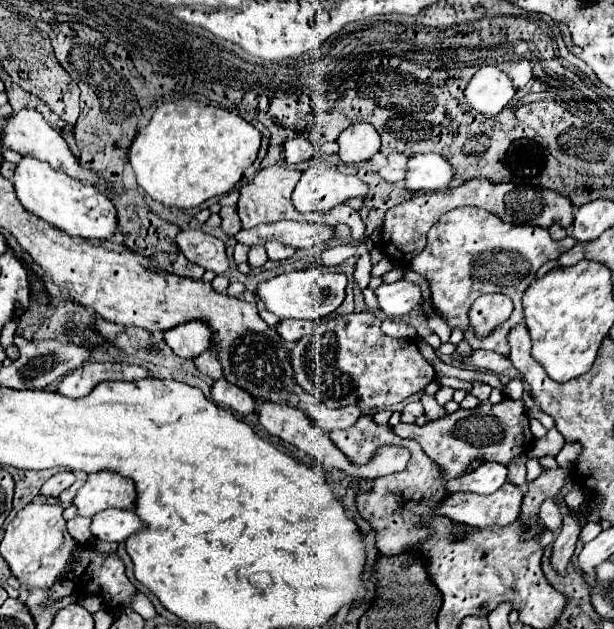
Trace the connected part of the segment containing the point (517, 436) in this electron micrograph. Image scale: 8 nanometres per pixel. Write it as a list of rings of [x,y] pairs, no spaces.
[[[504,397],[496,405],[482,401],[474,409],[458,409],[426,425],[398,423],[394,427],[394,433],[418,441],[424,453],[444,469],[446,479],[462,477],[474,461],[498,461],[502,465],[508,465],[516,457],[524,455],[534,439],[528,417],[524,413],[524,403],[508,397]]]

